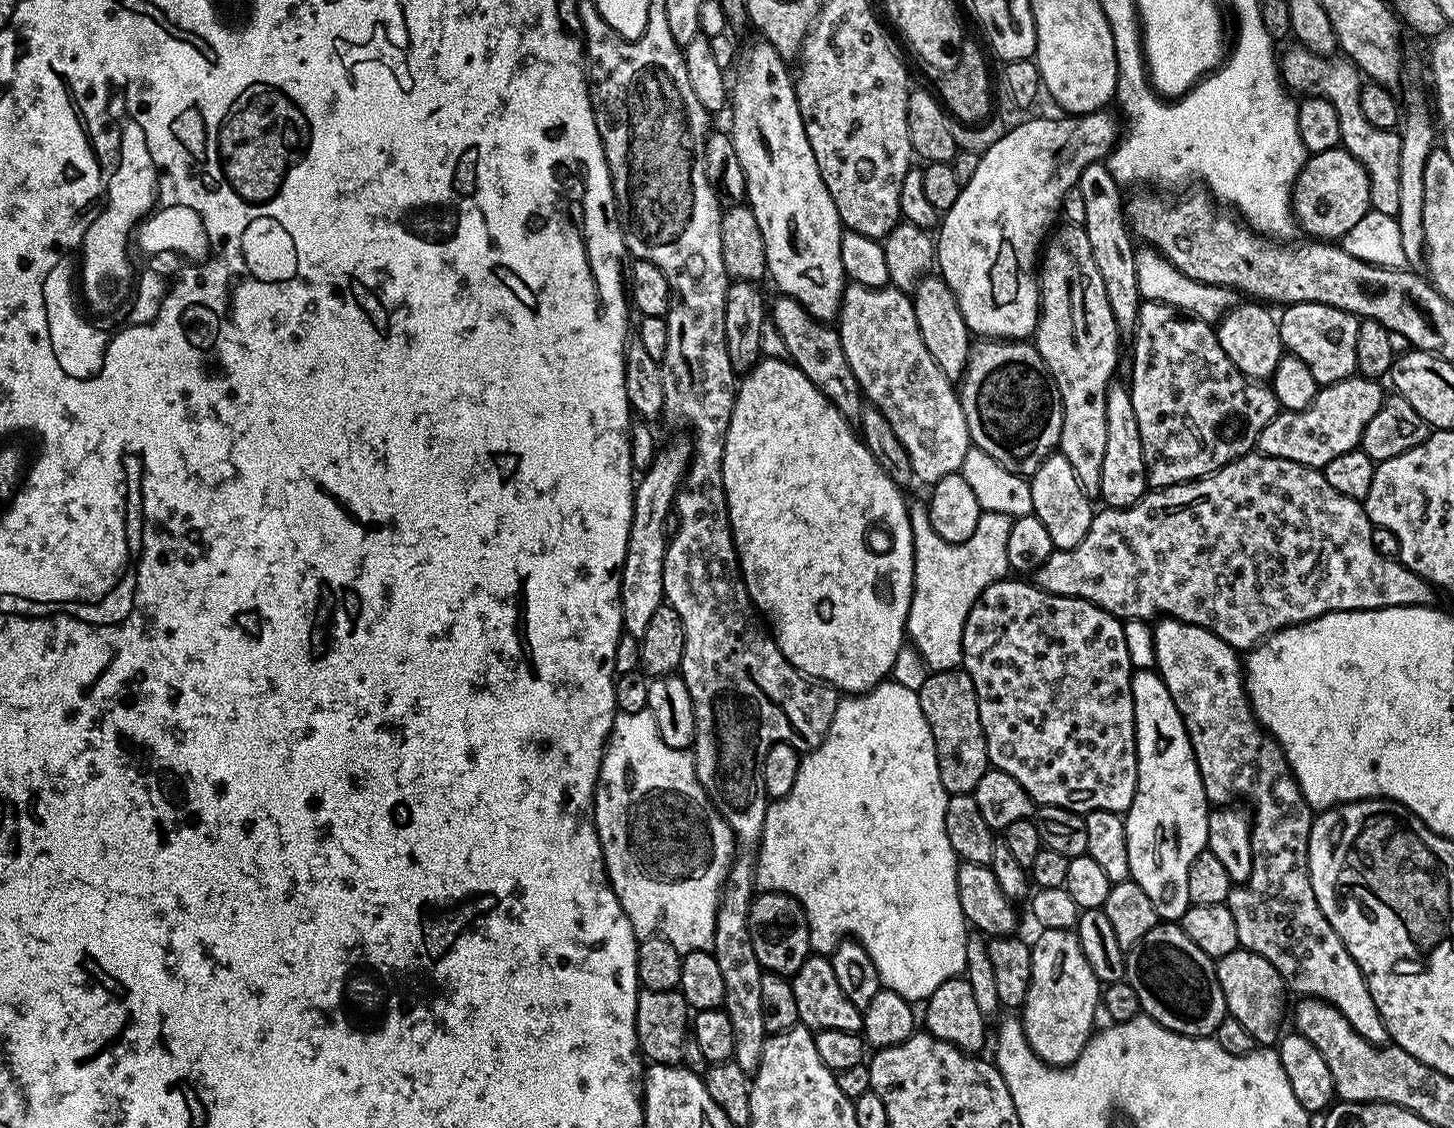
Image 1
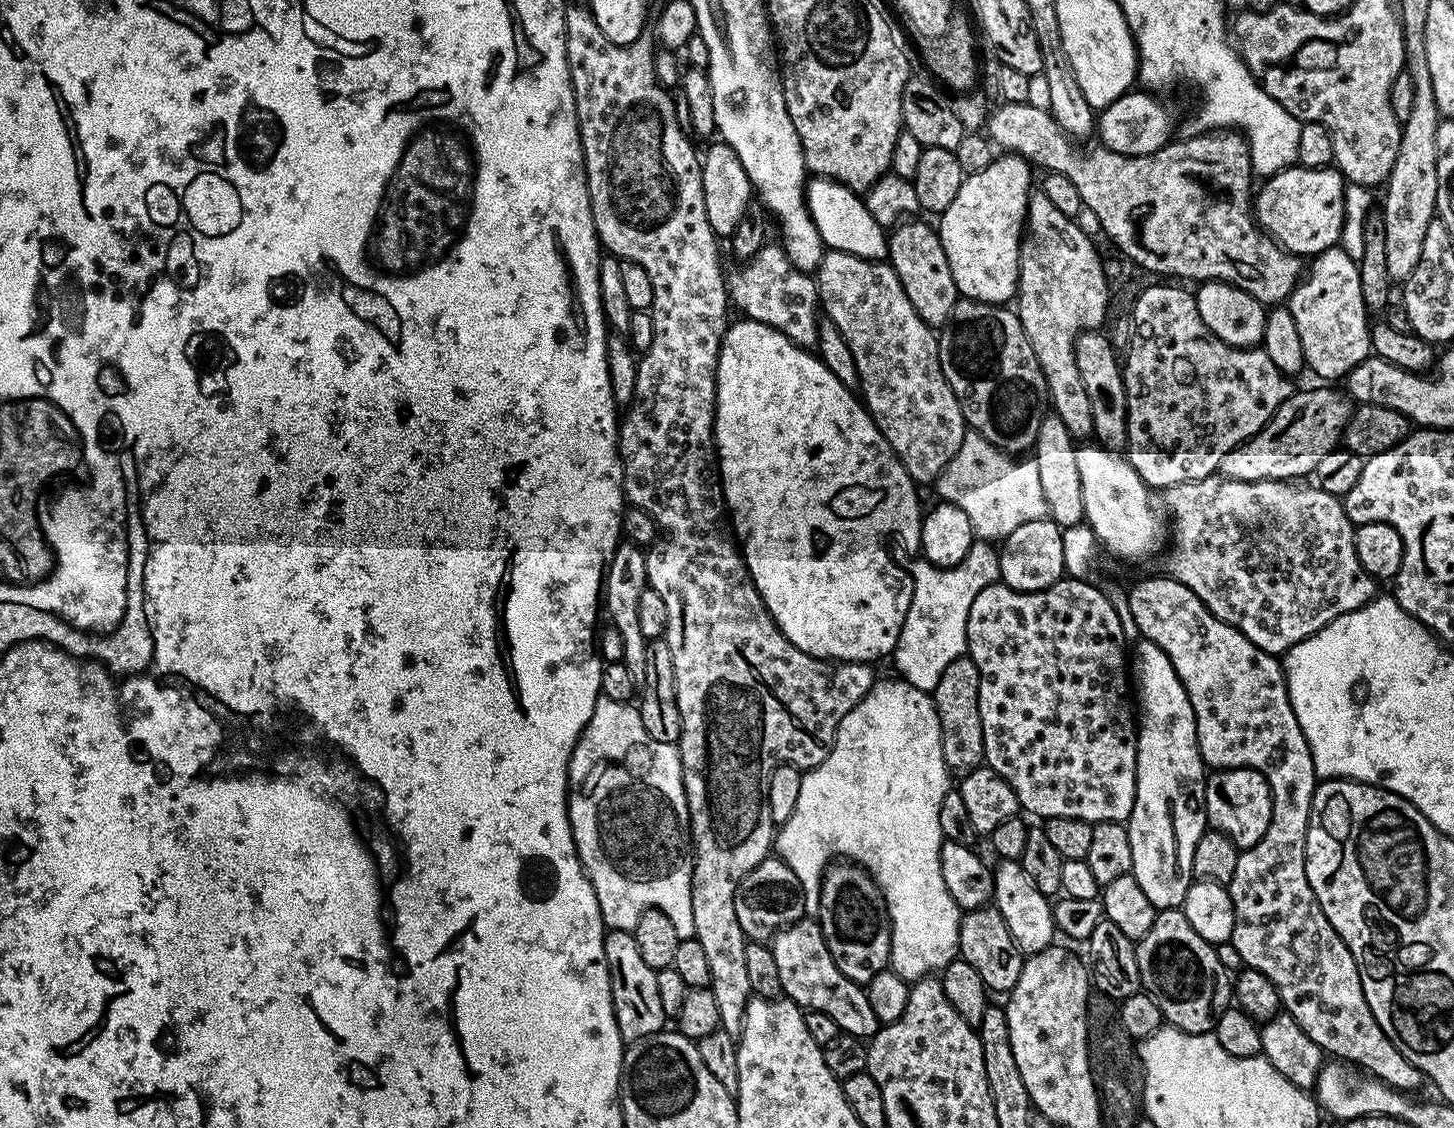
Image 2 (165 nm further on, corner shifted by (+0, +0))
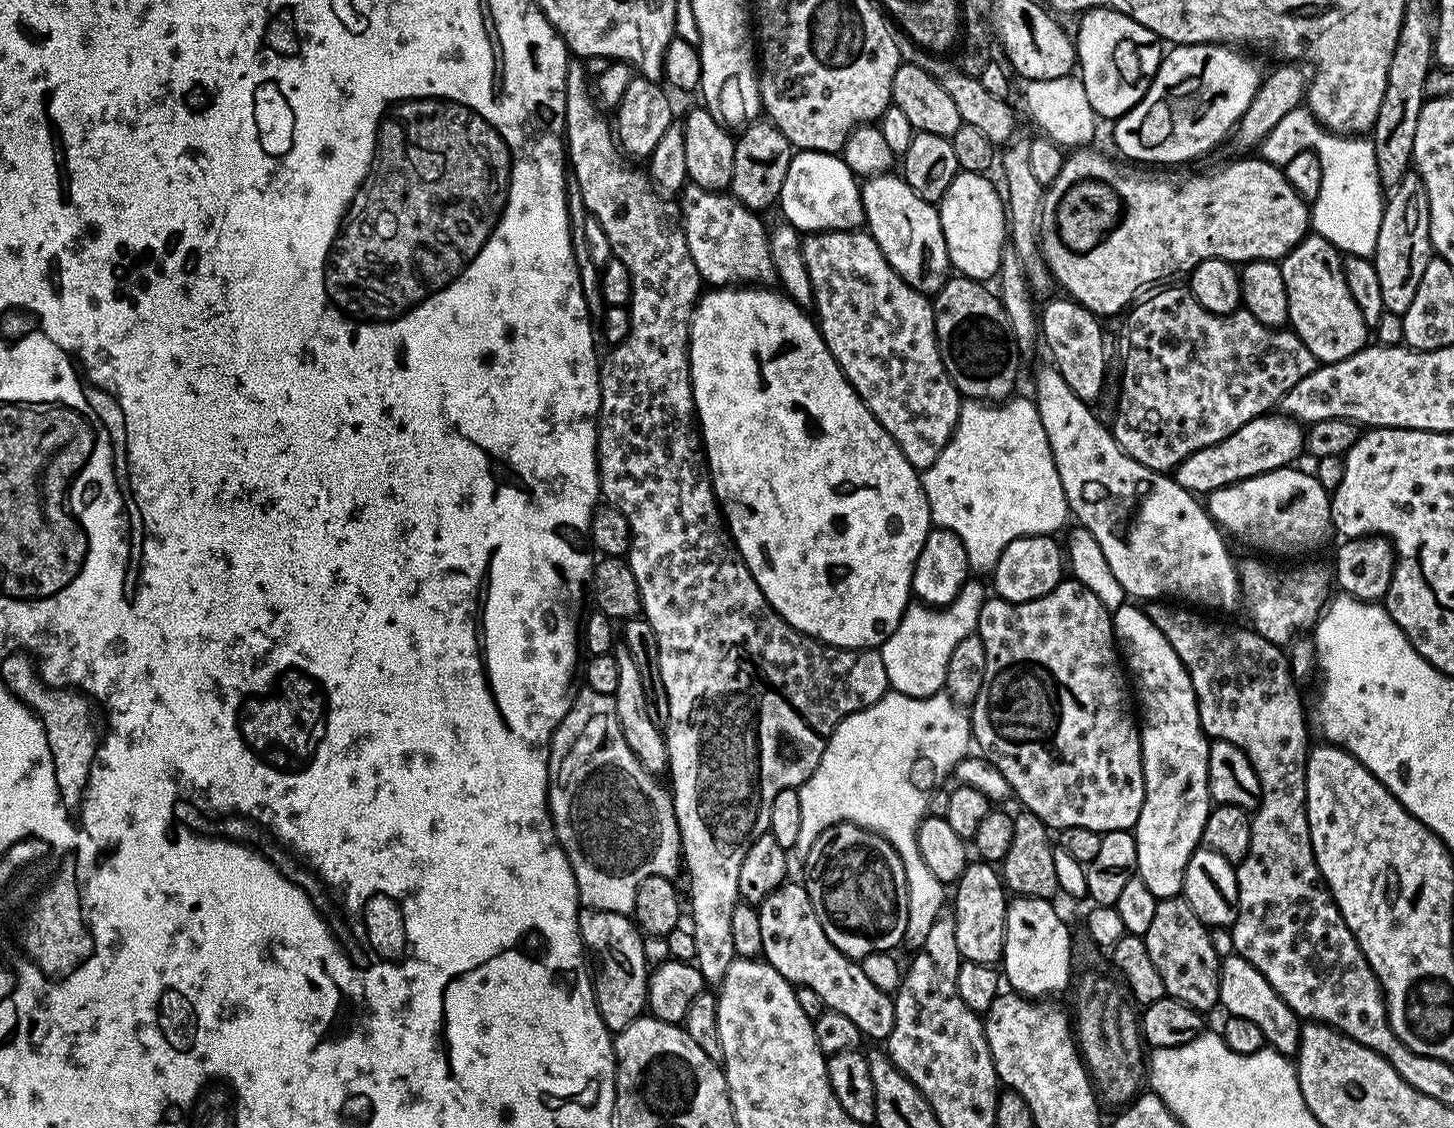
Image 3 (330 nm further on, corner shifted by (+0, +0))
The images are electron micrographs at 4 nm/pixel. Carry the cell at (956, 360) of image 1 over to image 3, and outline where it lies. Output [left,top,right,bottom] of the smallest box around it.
[860,174,952,294]

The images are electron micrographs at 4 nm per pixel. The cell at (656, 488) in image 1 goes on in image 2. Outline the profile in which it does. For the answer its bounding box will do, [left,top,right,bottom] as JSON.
[602,542,648,682]

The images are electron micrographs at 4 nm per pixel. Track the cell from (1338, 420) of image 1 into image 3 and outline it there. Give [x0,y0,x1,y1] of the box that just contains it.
[1174,414,1305,494]

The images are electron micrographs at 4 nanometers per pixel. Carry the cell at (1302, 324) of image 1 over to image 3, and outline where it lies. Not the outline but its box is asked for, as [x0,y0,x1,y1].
[1279,234,1370,364]

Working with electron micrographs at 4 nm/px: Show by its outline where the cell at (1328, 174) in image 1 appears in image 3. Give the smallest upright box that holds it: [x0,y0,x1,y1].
[1040,146,1310,317]

